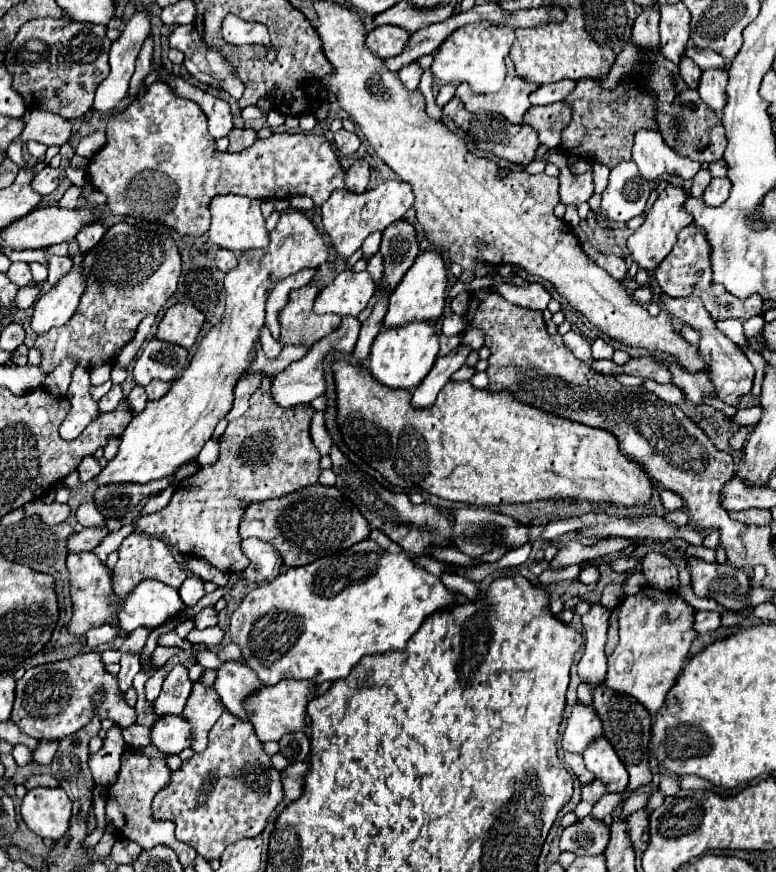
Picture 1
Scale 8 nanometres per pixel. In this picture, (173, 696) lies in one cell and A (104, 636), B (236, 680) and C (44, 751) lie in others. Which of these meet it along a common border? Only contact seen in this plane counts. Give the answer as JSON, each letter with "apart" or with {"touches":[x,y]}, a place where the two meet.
{"A":"apart","B":"apart","C":"apart"}

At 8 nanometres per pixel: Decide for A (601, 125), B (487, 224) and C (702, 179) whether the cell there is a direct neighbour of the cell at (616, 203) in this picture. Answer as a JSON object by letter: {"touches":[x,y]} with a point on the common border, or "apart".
{"A":{"touches":[619,163]},"B":"apart","C":"apart"}

